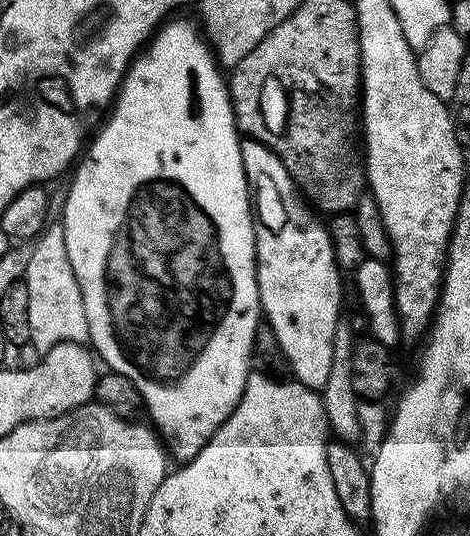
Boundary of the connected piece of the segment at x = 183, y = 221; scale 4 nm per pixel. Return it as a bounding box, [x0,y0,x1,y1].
[61,18,261,464]

